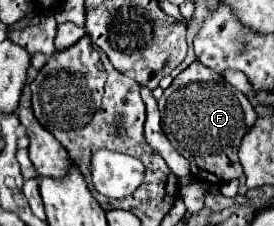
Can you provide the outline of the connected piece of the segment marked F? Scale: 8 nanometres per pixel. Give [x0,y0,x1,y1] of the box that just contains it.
[158,60,256,186]

